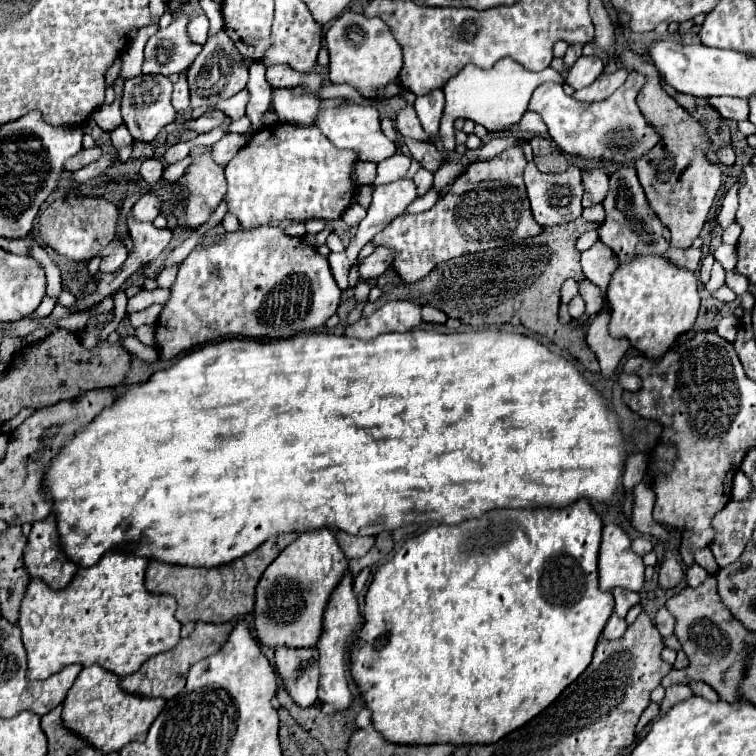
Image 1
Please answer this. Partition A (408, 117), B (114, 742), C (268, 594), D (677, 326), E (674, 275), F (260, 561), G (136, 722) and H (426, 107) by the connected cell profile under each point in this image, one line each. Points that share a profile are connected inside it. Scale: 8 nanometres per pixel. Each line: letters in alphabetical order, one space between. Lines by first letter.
A
B G
C
D E
F
H

